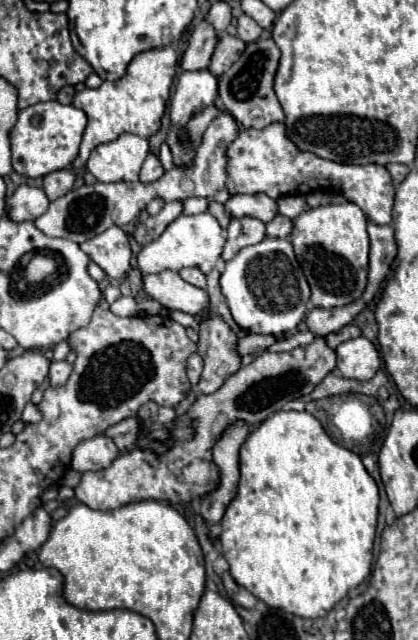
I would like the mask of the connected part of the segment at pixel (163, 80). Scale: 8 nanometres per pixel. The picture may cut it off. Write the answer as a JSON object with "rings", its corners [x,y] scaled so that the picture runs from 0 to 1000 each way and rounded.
{"rings":[[[378,73],[378,77],[354,77],[311,95],[301,117],[282,127],[249,127],[234,139],[201,139],[177,148],[177,167],[196,170],[211,183],[211,195],[201,205],[201,217],[191,227],[191,239],[172,261],[187,267],[206,258],[211,242],[225,230],[244,223],[273,220],[287,208],[321,208],[330,214],[354,217],[383,202],[383,186],[397,170],[397,158],[407,152],[407,133],[421,114],[421,98],[428,84],[416,80],[416,73]]]}

